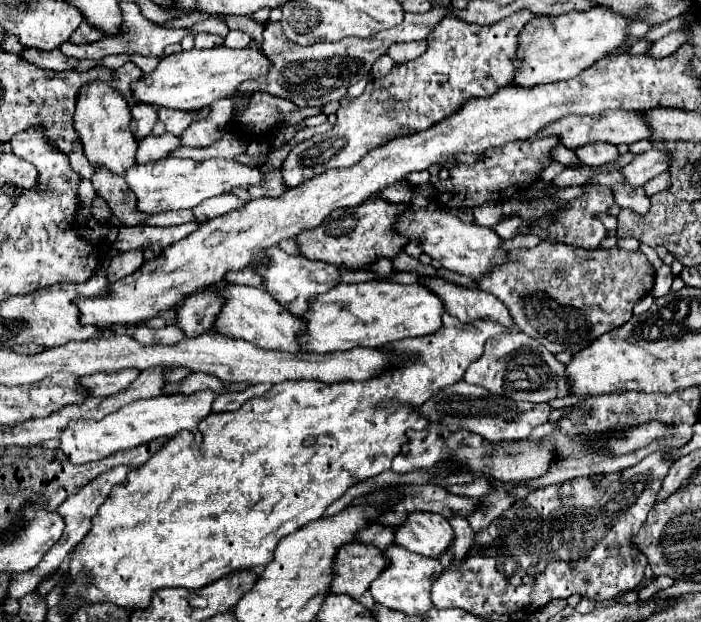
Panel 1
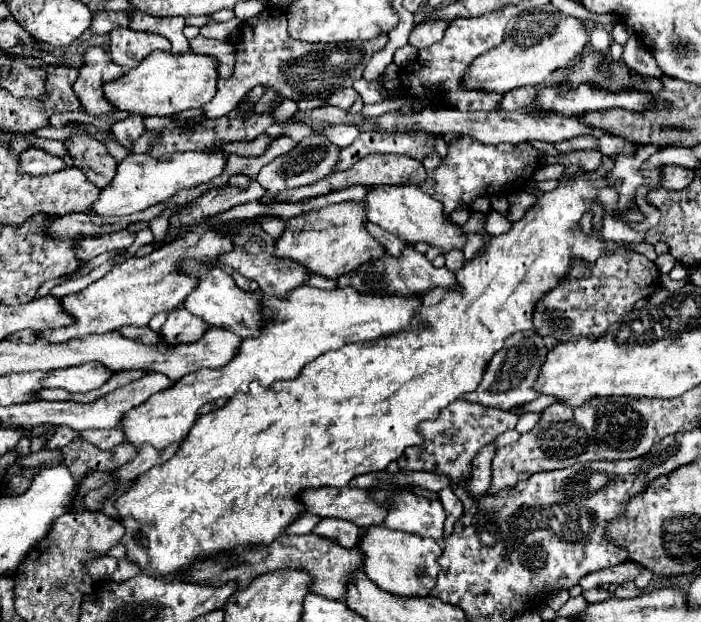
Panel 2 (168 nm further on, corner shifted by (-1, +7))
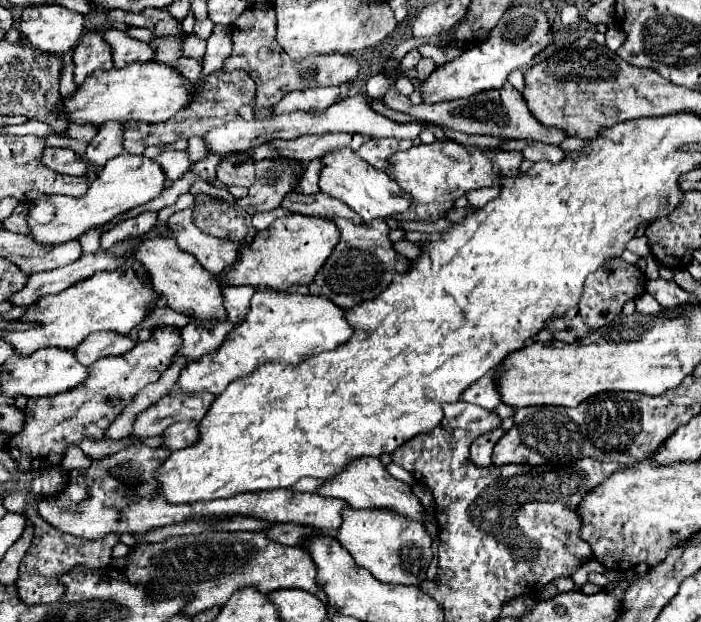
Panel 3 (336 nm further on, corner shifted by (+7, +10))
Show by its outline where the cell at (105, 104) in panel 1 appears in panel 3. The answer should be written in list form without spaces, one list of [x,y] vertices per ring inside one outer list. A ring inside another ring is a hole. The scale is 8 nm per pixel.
[[[88,32],[82,36],[80,44],[74,48],[74,82],[82,84],[94,70],[110,70],[112,50],[110,44],[98,32]]]

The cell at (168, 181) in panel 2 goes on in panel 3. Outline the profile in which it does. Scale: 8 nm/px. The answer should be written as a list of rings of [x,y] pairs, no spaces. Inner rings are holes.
[[[120,154],[112,158],[100,174],[90,182],[88,192],[84,196],[48,196],[30,204],[30,210],[26,214],[26,222],[30,228],[30,236],[40,246],[58,246],[70,240],[78,240],[84,232],[90,228],[102,226],[108,220],[116,218],[118,214],[128,212],[130,208],[142,206],[148,200],[156,198],[164,190],[164,172],[162,168],[146,158],[146,156],[134,156],[134,154]]]

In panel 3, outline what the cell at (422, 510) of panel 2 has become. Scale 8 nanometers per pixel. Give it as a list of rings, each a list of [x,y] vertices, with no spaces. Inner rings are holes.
[[[364,456],[360,460],[352,460],[352,464],[348,464],[348,468],[344,468],[344,472],[340,472],[340,476],[332,476],[332,480],[324,480],[322,486],[318,488],[318,494],[330,496],[330,498],[340,498],[352,508],[392,508],[412,520],[422,522],[422,512],[424,512],[422,504],[412,494],[408,484],[396,480],[394,476],[390,476],[390,472],[386,472],[380,458]]]

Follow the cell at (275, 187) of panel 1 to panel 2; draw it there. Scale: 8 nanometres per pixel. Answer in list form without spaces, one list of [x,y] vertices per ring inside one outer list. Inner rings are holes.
[[[252,179],[252,183],[246,189],[230,187],[230,185],[226,185],[222,189],[210,189],[204,197],[198,197],[190,207],[182,209],[180,213],[174,213],[170,217],[170,229],[172,229],[172,233],[178,233],[180,227],[188,227],[196,221],[218,215],[240,203],[260,201],[260,197],[264,197],[264,195],[266,195],[266,191],[260,187],[260,183],[256,183],[256,179]]]

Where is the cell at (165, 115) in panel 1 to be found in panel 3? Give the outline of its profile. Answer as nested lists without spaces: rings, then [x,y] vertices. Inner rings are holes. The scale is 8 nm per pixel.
[[[250,4],[232,24],[232,40],[234,50],[226,58],[222,70],[246,70],[250,74],[250,78],[256,82],[256,106],[274,106],[294,90],[354,82],[358,74],[358,62],[342,54],[292,60],[276,42],[276,14],[272,4]]]

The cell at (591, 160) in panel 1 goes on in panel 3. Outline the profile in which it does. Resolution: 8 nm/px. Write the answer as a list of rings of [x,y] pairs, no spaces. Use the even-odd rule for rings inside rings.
[[[386,58],[384,64],[384,74],[390,80],[390,86],[386,90],[386,94],[382,96],[384,106],[392,108],[392,110],[400,110],[406,112],[418,120],[430,120],[442,128],[454,128],[466,134],[488,134],[488,136],[496,136],[496,138],[522,138],[522,140],[538,140],[544,144],[552,144],[558,146],[566,134],[556,130],[556,128],[546,128],[542,126],[526,108],[526,102],[522,98],[522,94],[508,82],[502,88],[496,90],[488,90],[488,92],[478,92],[476,96],[470,98],[460,98],[460,100],[450,100],[450,102],[442,102],[438,104],[438,108],[428,108],[428,106],[412,106],[408,96],[400,96],[400,92],[396,90],[394,82],[396,78],[402,74],[400,70],[400,60],[394,58]]]

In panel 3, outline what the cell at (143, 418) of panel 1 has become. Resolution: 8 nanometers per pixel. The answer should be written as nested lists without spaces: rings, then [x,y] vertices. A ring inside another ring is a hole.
[[[256,290],[244,322],[240,322],[240,326],[230,332],[228,340],[222,344],[220,350],[204,356],[202,360],[186,364],[186,368],[180,372],[178,384],[184,394],[210,392],[218,396],[232,380],[254,372],[260,364],[278,360],[294,366],[314,352],[332,350],[348,342],[350,336],[352,328],[344,320],[344,310],[322,296]]]

